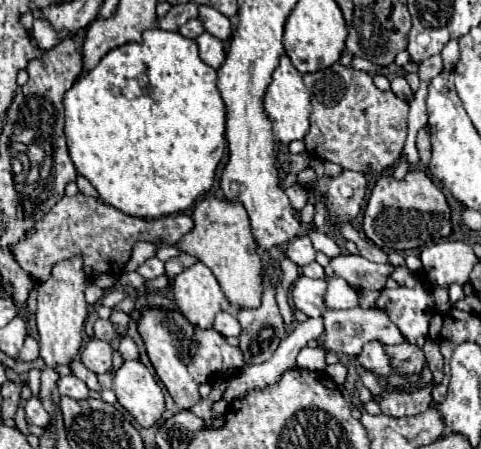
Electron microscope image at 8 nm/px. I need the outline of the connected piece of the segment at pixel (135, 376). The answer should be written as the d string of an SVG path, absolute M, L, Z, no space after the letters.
M125 361L121 365L113 379L113 391L141 427L155 425L165 411L163 391L141 361Z

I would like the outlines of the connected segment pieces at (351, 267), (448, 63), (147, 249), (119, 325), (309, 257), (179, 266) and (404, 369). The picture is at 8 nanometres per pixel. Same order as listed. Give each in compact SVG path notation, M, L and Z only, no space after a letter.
M343 253L325 267L325 273L327 277L339 275L357 289L383 289L383 279L387 279L393 269L391 263L371 263L361 255Z
M449 41L443 51L441 51L441 57L443 57L443 63L445 67L455 67L455 63L459 61L459 47L457 47L457 41Z
M135 243L135 247L133 247L133 255L131 255L131 259L127 261L123 273L135 271L145 259L149 259L149 257L155 255L155 249L157 249L157 245L153 245L153 243Z
M113 311L113 313L111 313L111 317L109 317L109 321L111 321L111 323L113 323L113 327L117 329L117 335L121 335L121 333L123 333L123 329L127 327L129 315L127 315L127 313L119 313L119 311Z
M297 235L293 241L289 241L285 253L293 263L303 267L303 265L315 261L317 251L315 251L315 247L313 247L313 243L311 243L311 239L307 235Z
M181 253L179 257L167 259L167 261L165 261L165 275L167 275L169 279L173 279L173 277L179 275L185 267L191 267L191 263L197 263L197 259L191 257L191 255L185 255L185 253Z
M405 341L399 345L385 345L385 351L389 355L391 367L401 375L417 375L425 367L425 355L417 345Z

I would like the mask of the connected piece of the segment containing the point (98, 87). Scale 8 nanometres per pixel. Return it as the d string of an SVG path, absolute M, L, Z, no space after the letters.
M159 27L147 29L147 31L143 31L141 43L127 43L127 45L111 49L93 71L89 71L85 77L81 77L79 81L73 83L73 87L65 93L63 103L65 103L65 117L67 117L65 135L67 135L69 155L77 167L79 175L83 175L91 181L91 185L99 191L101 199L107 205L111 205L127 215L133 215L133 217L155 219L155 217L185 211L187 207L191 207L197 201L197 197L201 197L205 191L211 189L211 185L215 181L215 169L227 147L227 143L225 143L225 105L223 105L223 99L217 89L217 71L201 61L197 43L193 39L183 37L177 31L163 31Z

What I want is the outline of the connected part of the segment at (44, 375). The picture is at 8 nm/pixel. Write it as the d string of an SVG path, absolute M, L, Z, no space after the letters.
M81 255L73 259L65 259L53 265L51 277L43 281L37 289L37 329L41 339L41 357L45 359L47 367L41 371L41 403L45 405L49 415L55 415L51 391L57 387L59 375L53 371L55 365L69 365L69 361L77 355L81 341L83 341L83 325L85 317L89 315L89 305L85 301L85 289L89 285L89 277L83 269Z

